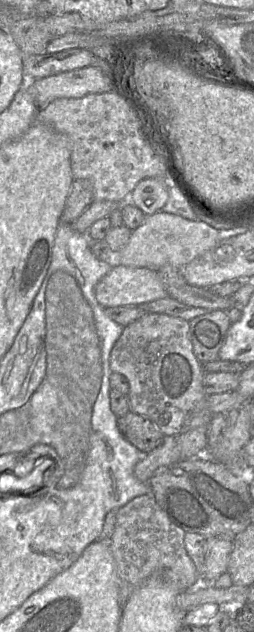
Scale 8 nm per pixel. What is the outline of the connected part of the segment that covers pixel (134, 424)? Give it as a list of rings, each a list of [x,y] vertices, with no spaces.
[[[128,412],[117,419],[120,432],[137,449],[148,453],[158,447],[164,435],[154,426],[154,424],[141,415]]]

